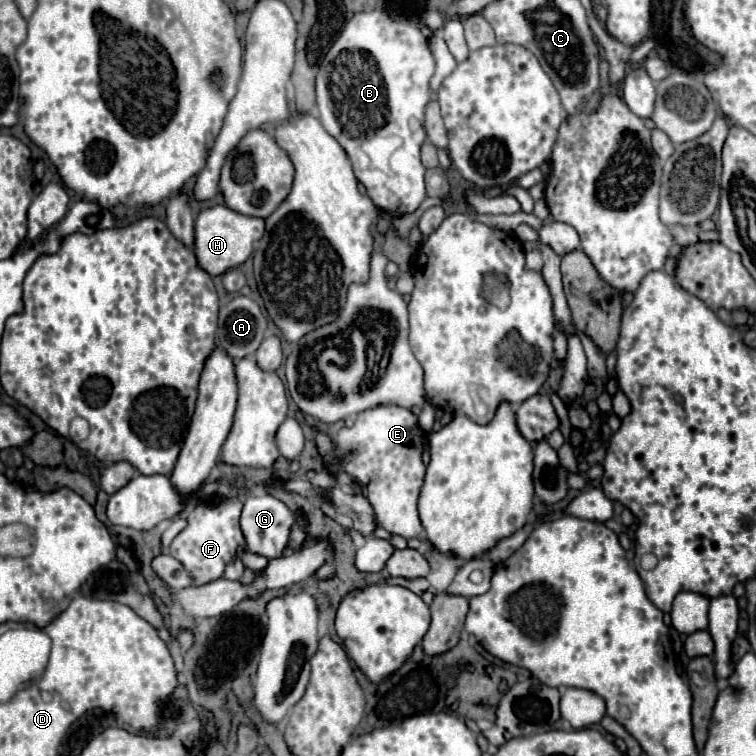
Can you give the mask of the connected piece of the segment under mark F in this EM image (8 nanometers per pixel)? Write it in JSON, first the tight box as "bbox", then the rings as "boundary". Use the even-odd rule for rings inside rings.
{"bbox":[170,496,246,584],"boundary":[[[232,496],[232,500],[224,500],[224,504],[216,504],[216,508],[208,508],[208,504],[196,504],[186,512],[186,528],[172,540],[170,554],[182,562],[186,572],[192,576],[194,584],[208,584],[212,580],[222,578],[228,562],[236,560],[246,550],[246,540],[240,528],[240,512],[244,508],[242,498]]]}

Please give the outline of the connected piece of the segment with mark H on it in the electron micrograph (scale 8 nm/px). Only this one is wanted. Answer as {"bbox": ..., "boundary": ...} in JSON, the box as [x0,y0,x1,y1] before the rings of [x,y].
{"bbox":[196,206,264,276],"boundary":[[[212,206],[198,214],[196,218],[196,258],[200,268],[204,268],[210,276],[224,274],[226,270],[242,264],[252,254],[252,246],[264,234],[264,220],[254,216],[244,216],[226,206]]]}

